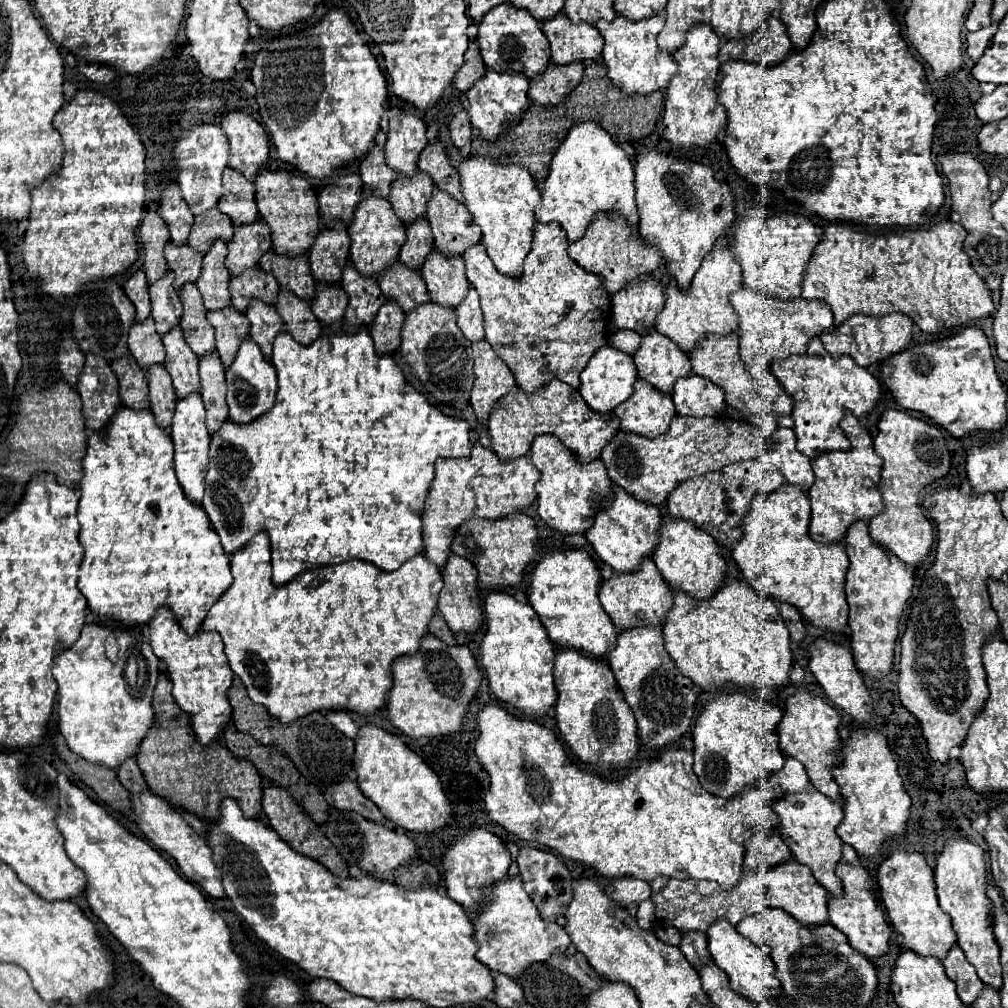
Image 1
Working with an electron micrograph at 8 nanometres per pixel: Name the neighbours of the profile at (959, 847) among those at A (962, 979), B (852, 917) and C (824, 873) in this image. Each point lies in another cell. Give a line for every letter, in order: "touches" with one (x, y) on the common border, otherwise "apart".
A: touches (970, 963)
B: apart
C: apart

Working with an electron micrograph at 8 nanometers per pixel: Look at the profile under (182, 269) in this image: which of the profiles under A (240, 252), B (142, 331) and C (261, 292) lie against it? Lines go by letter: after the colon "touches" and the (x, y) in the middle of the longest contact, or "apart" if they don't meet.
A: apart
B: apart
C: apart

